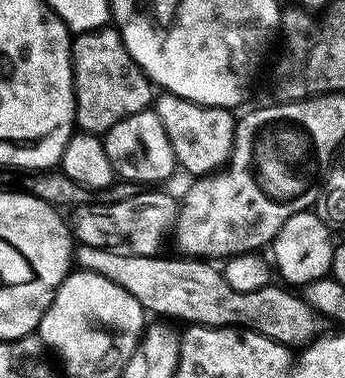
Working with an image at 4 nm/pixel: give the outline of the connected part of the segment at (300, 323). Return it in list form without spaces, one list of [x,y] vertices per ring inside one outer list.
[[[77,245],[74,262],[79,269],[106,276],[118,288],[126,288],[149,315],[161,314],[161,319],[177,318],[194,326],[231,326],[253,330],[289,348],[303,348],[321,337],[325,319],[303,298],[296,297],[283,285],[270,284],[258,292],[237,292],[226,284],[223,273],[211,261],[191,257],[122,256],[106,248]]]

